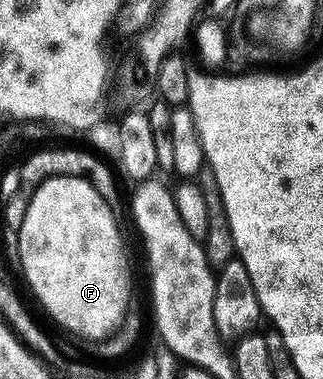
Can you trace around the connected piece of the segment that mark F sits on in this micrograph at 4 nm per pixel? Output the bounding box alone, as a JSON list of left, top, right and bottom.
[16,177,130,340]

